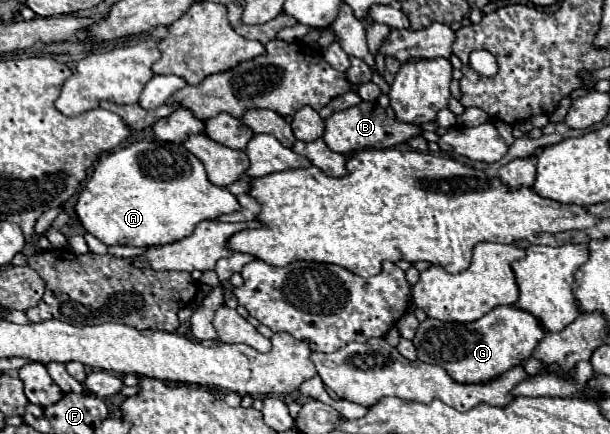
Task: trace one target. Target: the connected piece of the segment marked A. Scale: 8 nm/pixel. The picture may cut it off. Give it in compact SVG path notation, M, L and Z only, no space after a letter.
M159 140L135 142L101 156L93 168L91 178L87 180L85 188L79 192L79 198L75 202L75 214L81 226L107 246L169 244L173 240L189 236L189 232L193 232L193 228L201 220L213 220L217 216L235 212L237 208L241 208L237 204L237 198L229 190L209 184L201 160L197 160L191 152L185 152L183 144L159 142Z

